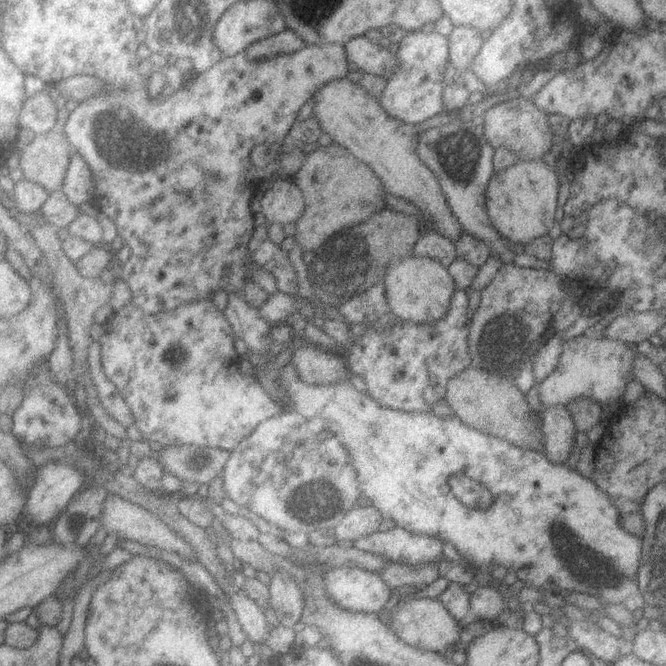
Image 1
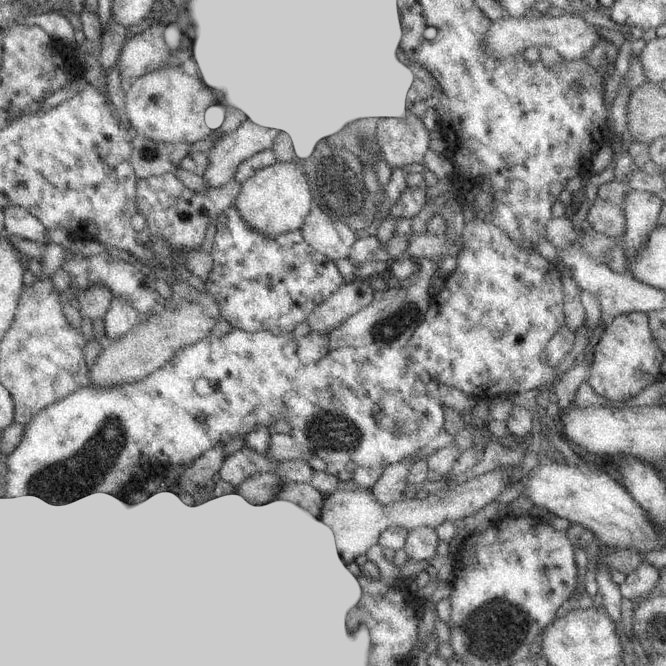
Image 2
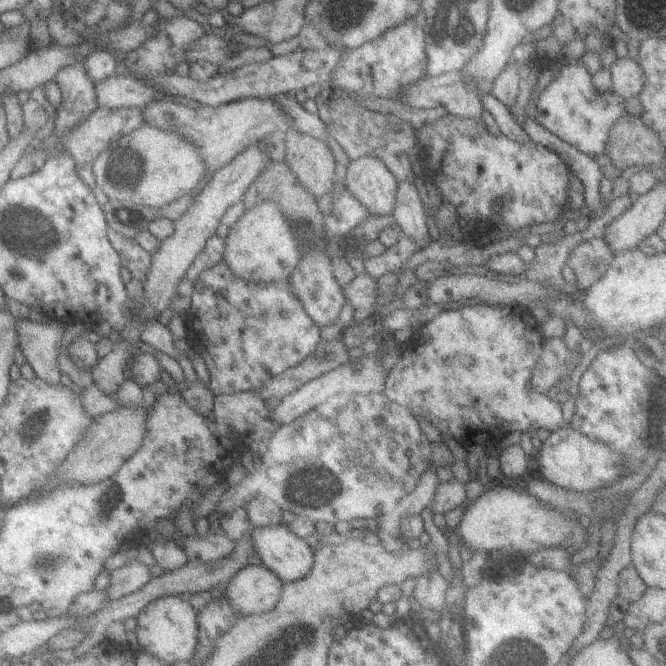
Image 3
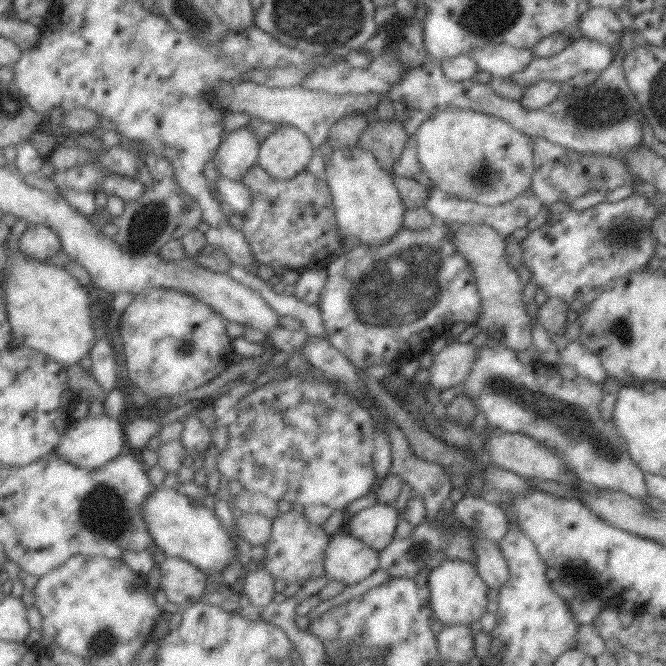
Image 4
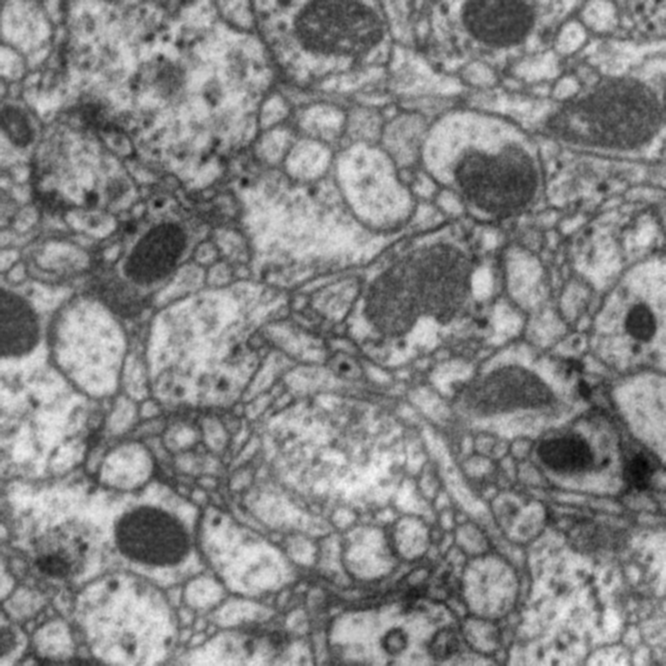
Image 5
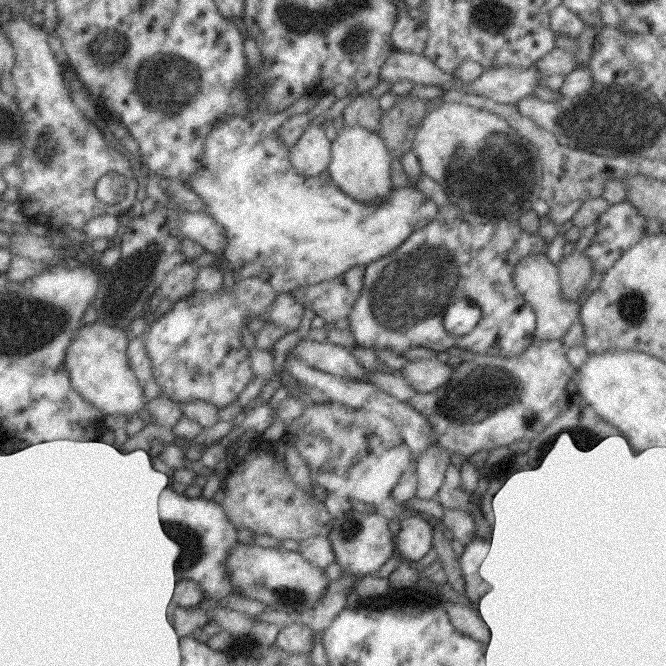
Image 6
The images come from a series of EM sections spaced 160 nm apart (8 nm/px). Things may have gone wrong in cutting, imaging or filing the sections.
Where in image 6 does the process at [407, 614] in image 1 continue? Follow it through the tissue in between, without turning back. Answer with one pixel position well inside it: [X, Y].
[363, 543]

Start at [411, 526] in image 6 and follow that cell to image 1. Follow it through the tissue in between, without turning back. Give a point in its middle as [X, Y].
[352, 589]

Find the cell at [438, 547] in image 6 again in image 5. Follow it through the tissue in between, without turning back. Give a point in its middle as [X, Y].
[408, 502]

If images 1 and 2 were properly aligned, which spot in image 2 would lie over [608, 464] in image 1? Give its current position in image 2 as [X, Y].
[60, 371]

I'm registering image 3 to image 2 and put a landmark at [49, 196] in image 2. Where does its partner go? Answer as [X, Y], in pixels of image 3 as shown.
[23, 273]

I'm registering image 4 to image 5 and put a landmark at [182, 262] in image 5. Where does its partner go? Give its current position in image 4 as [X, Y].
[160, 246]

